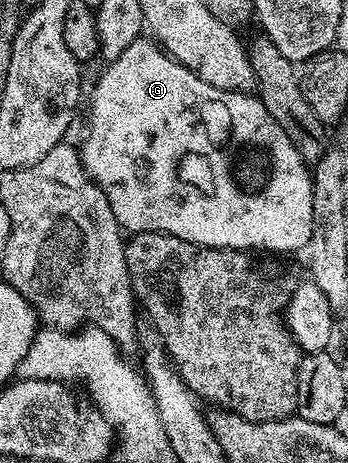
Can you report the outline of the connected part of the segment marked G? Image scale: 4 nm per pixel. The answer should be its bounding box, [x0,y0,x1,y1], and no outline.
[78,38,313,254]

